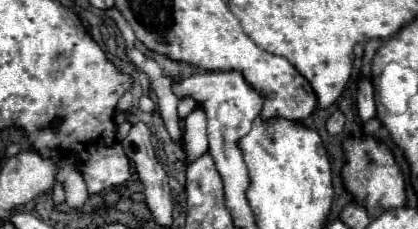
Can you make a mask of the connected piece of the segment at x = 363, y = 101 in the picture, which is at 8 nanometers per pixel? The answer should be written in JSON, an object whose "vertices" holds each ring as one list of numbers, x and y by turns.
{"vertices":[[360,79,358,81,358,117,362,123,370,121,376,115,376,101,374,101,374,85,370,79]]}

